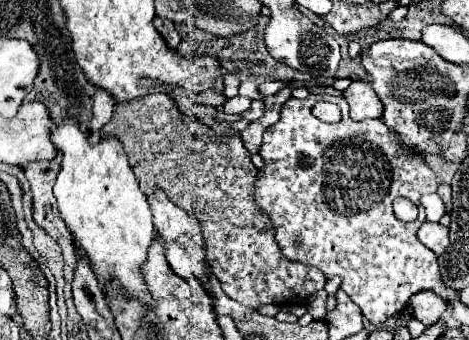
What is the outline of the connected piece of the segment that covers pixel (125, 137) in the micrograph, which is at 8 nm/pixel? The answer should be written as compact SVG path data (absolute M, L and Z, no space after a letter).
M165 93L147 95L135 99L127 105L115 105L113 119L101 129L101 137L117 137L123 143L123 149L129 157L131 169L139 181L141 191L149 197L155 189L167 193L167 197L197 217L203 229L203 239L207 245L207 259L213 275L219 279L221 289L227 297L239 301L245 307L257 309L261 305L285 305L309 299L315 291L325 287L325 275L299 261L289 261L283 257L275 237L271 219L255 205L253 189L257 181L257 169L251 161L251 153L247 153L241 137L221 137L213 129L205 127L199 119L187 117L177 109Z

